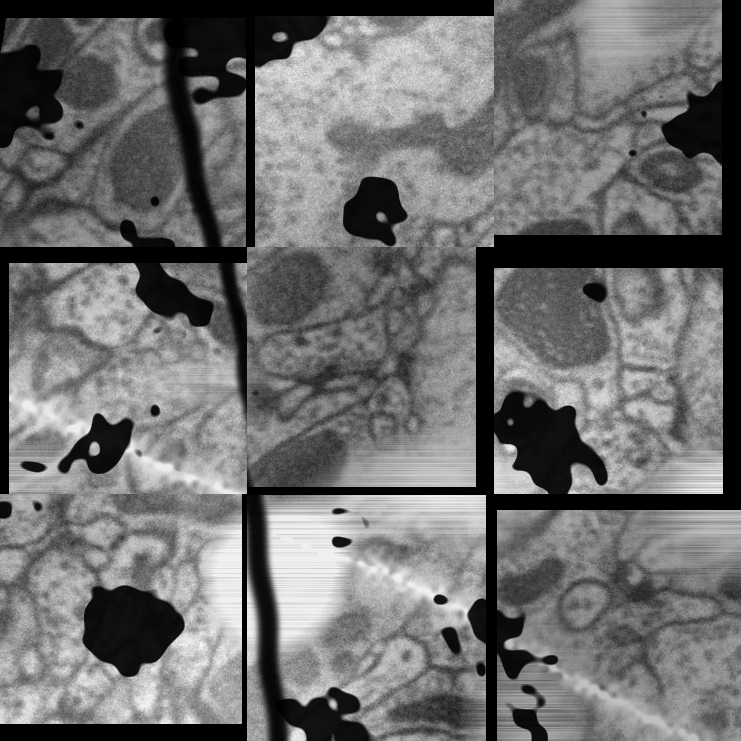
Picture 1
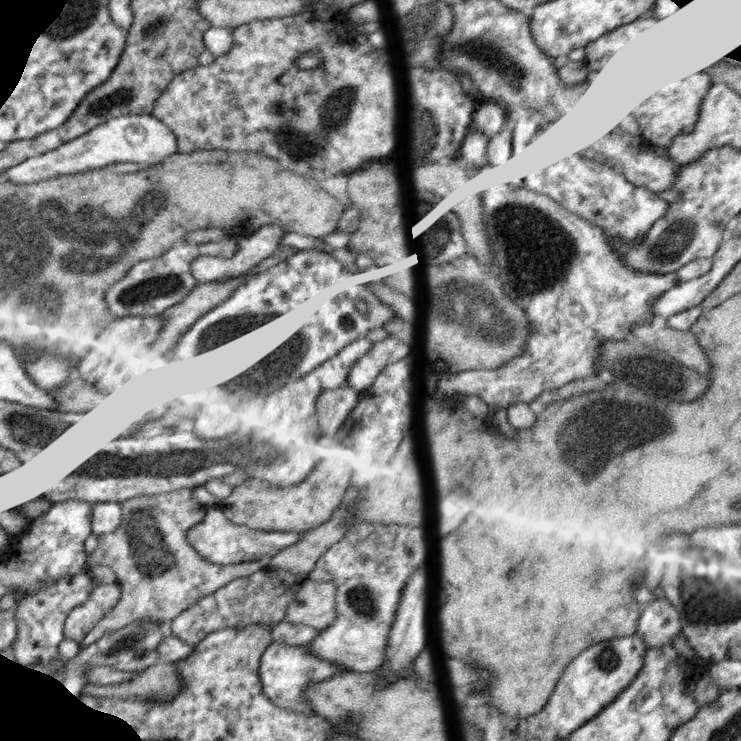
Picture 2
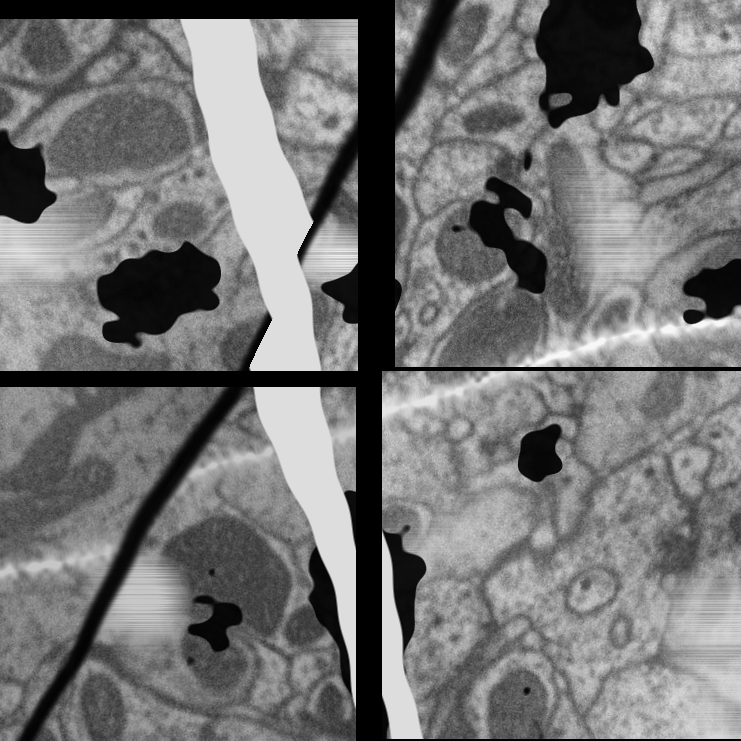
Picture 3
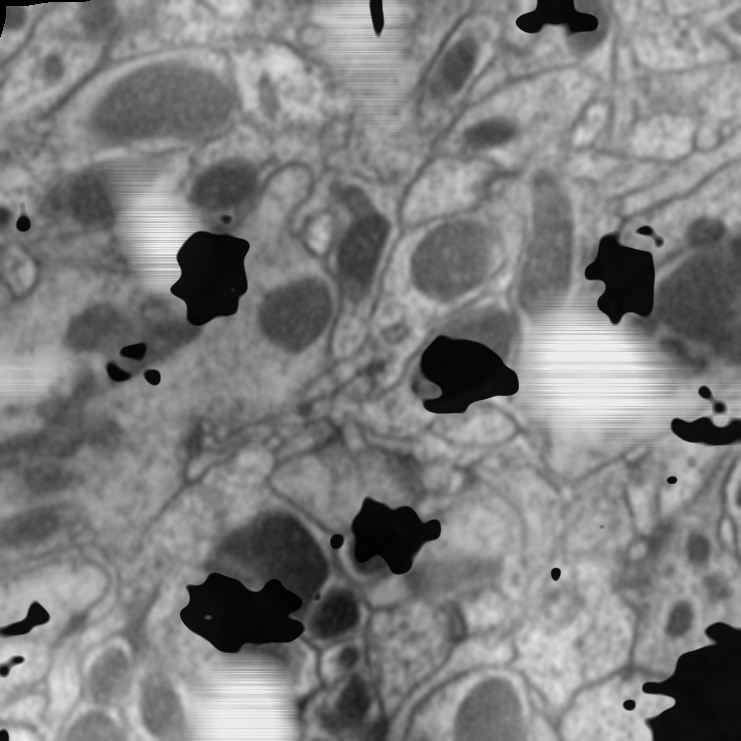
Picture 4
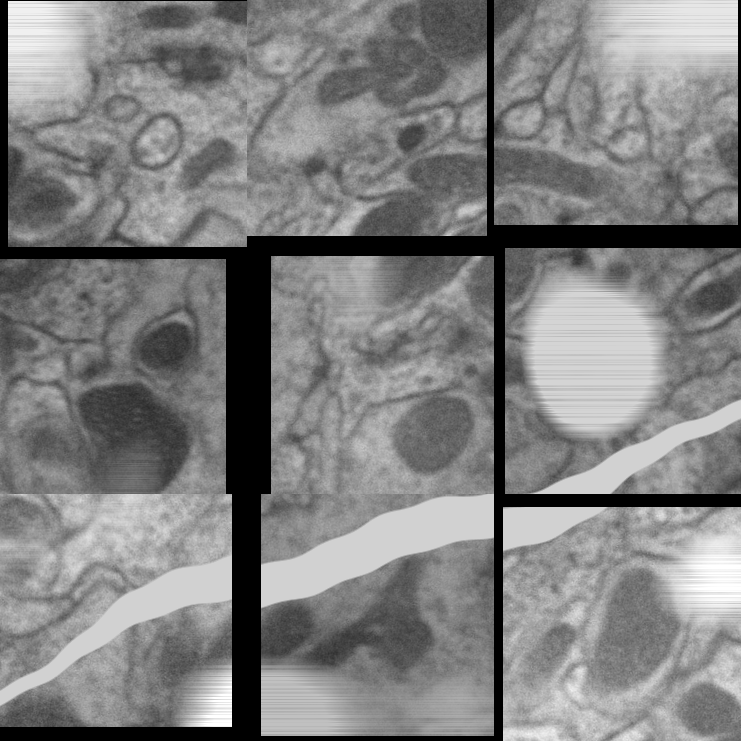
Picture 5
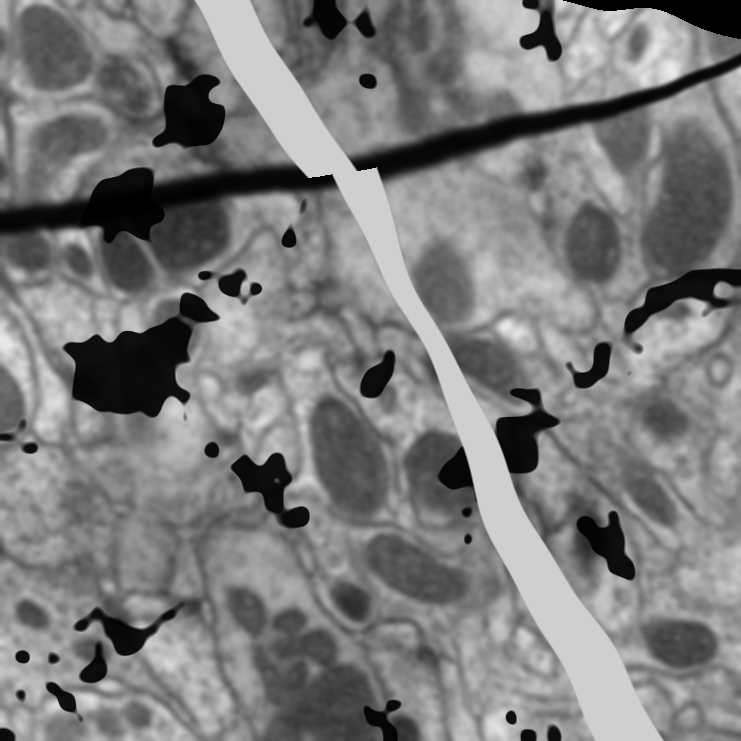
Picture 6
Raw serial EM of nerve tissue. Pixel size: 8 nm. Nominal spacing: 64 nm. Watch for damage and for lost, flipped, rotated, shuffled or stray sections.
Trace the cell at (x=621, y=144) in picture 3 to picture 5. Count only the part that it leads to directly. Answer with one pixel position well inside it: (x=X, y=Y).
(x=579, y=103)

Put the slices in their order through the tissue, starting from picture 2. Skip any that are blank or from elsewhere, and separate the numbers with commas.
2, 1, 5, 3, 4, 6

